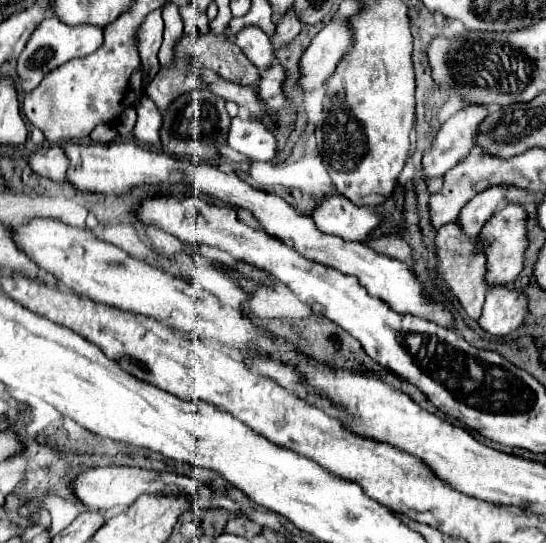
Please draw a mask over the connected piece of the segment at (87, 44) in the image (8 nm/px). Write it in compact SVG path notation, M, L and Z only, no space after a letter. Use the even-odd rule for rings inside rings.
M46 17L30 35L30 39L16 63L16 73L20 77L22 91L24 93L34 91L40 85L40 81L44 79L44 75L54 71L58 65L62 65L70 59L76 59L76 57L86 57L86 55L94 53L100 45L102 45L100 27L92 27L92 25L70 27L70 25L62 25L62 21L58 21L58 17Z

